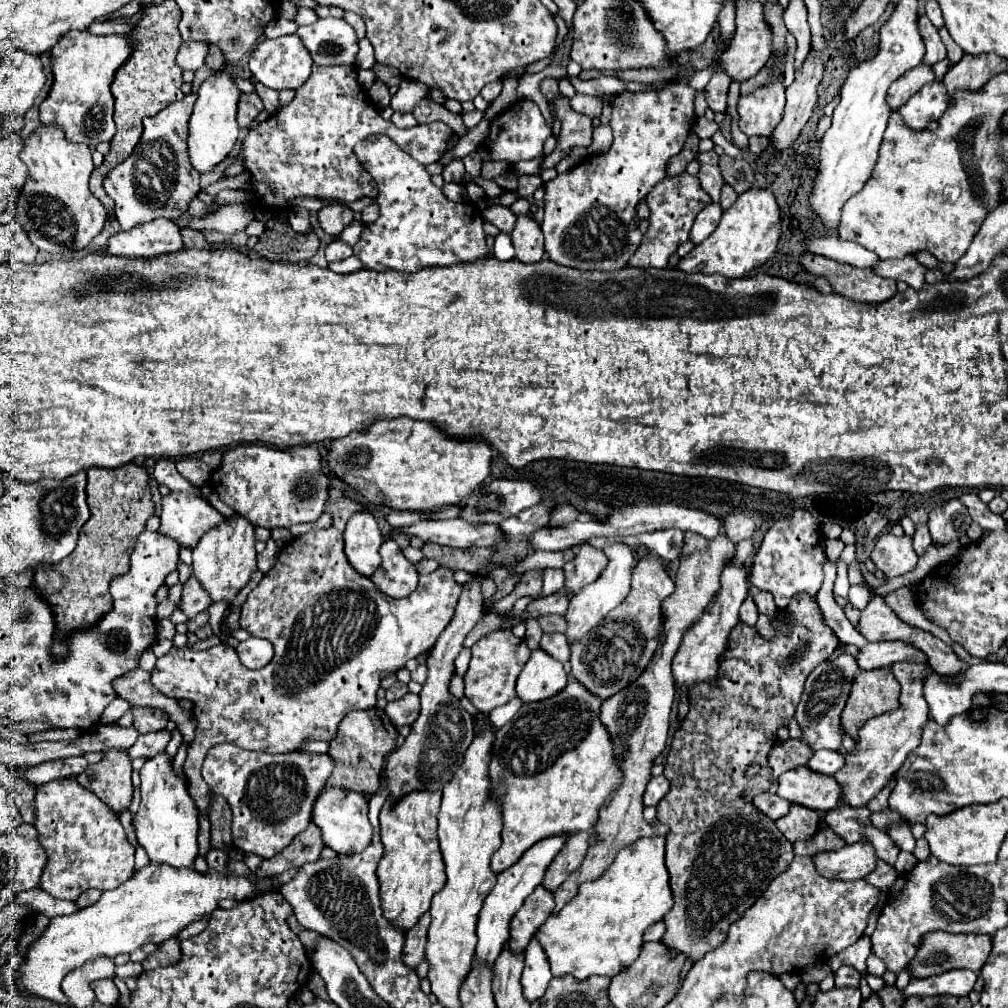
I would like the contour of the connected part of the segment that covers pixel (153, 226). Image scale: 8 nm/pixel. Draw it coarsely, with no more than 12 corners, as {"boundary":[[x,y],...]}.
{"boundary":[[168,219],[118,231],[106,253],[154,257],[184,249]]}

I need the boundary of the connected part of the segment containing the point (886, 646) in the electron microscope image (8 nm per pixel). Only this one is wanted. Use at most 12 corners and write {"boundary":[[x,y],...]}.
{"boundary":[[902,641],[868,643],[854,659],[860,669],[898,661],[926,663],[920,649]]}

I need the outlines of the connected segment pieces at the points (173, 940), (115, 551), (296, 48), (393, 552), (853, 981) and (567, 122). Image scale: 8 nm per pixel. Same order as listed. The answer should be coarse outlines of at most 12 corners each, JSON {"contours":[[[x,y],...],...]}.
{"contours":[[[178,935],[166,939],[142,963],[144,969],[180,961]],[[140,465],[88,469],[92,517],[34,589],[52,657],[112,609],[110,581],[154,515]],[[296,35],[264,39],[252,75],[270,89],[298,89],[312,59]],[[394,539],[382,543],[382,565],[370,579],[390,597],[418,586],[415,565]],[[842,965],[836,971],[838,987],[858,987],[860,973]],[[556,99],[562,121],[558,147],[544,157],[542,169],[554,167],[574,145],[590,147],[592,119],[572,111],[570,99]]]}

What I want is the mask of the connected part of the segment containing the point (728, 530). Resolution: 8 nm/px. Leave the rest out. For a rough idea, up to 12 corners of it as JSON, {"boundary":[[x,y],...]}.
{"boundary":[[730,513],[722,521],[732,543],[750,539],[756,531],[752,519]]}

